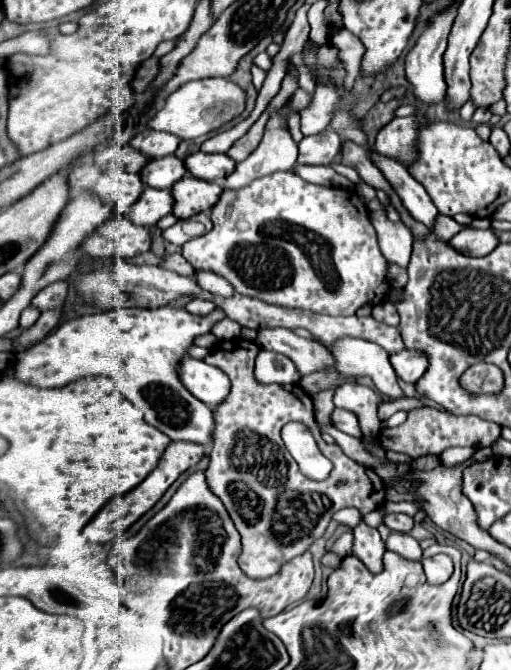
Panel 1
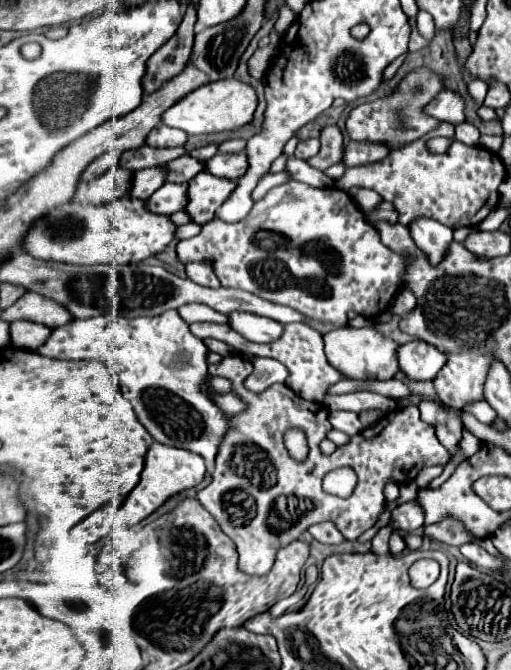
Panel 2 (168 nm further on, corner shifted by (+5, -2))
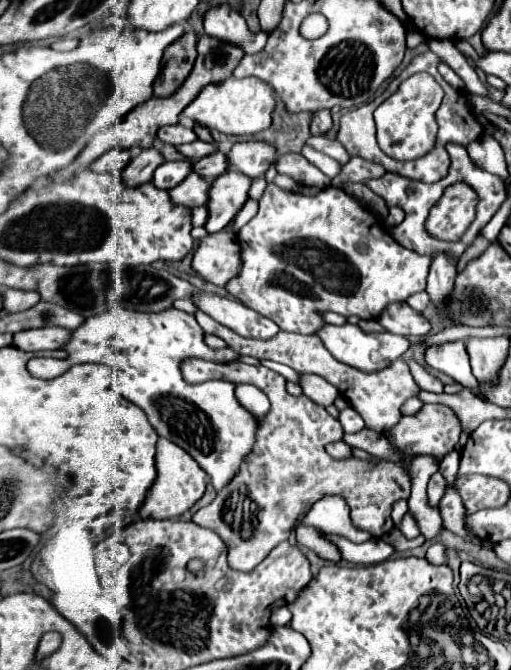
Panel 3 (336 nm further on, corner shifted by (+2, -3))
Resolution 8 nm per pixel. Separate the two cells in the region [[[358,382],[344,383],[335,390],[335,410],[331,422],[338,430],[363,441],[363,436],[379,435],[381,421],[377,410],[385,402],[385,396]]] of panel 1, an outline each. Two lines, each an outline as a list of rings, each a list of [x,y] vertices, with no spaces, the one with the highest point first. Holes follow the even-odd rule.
[[[358,382],[344,383],[335,390],[333,402],[335,408],[349,410],[359,418],[360,429],[365,436],[379,435],[381,421],[377,410],[385,402],[385,396],[369,386],[362,386]]]
[[[335,408],[331,415],[331,422],[338,430],[363,441],[363,432],[360,429],[359,418],[356,414],[342,408]]]

